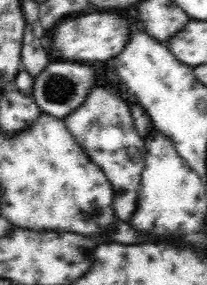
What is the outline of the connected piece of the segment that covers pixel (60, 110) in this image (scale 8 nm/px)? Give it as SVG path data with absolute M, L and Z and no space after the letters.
M50 60L49 64L34 77L31 98L37 103L42 114L63 119L83 104L95 82L95 72L97 70L93 70L89 64Z

